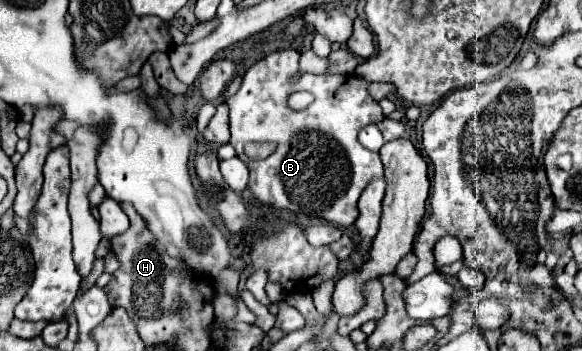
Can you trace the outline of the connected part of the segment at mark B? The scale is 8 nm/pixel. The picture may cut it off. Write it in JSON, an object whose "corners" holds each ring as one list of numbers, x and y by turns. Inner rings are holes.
{"corners":[[280,49,264,59,256,61,246,73,242,87,234,97,230,97,226,103,230,107,230,131,232,139,230,145,236,149,236,155,248,165,250,169,250,183,248,189,252,191,252,197,262,203,276,209,288,209,294,213,304,213,310,217,324,219,336,227,350,227,358,219,358,197,366,189,366,185,378,177,384,175,384,167,380,161,380,155,374,151,368,151,358,141,358,131,370,123,380,123,384,119,380,105,368,95,368,83,366,79,360,79,356,75,314,75,314,73,300,73,300,81,292,85,288,79,298,73,298,57,300,53,296,49],[294,91,310,91,314,93,314,103,308,105,302,111,294,111,286,105,288,97],[254,141,272,141,278,143,276,151,262,159,254,161,248,159,244,153,244,143]]}

